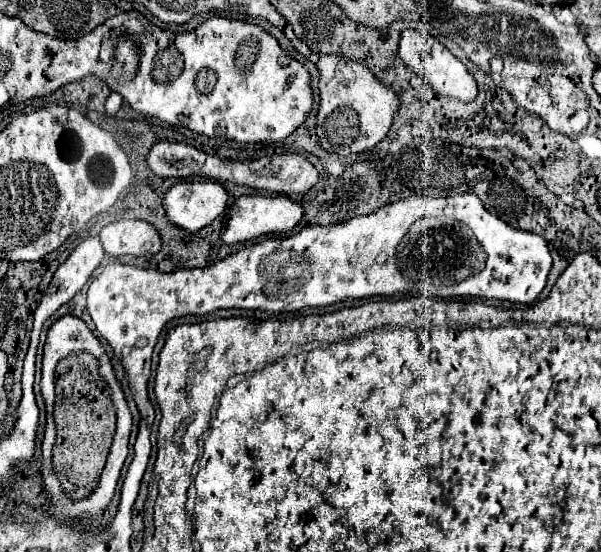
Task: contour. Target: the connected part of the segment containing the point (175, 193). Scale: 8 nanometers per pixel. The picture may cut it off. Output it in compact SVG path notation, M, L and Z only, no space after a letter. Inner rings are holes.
M178 182L166 192L164 208L170 222L196 232L224 212L226 200L228 192L220 182Z

